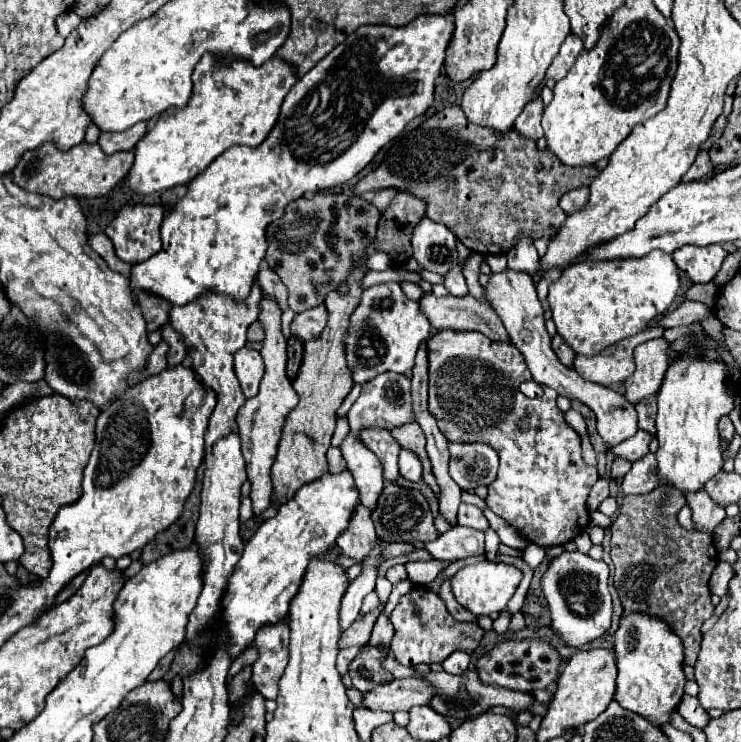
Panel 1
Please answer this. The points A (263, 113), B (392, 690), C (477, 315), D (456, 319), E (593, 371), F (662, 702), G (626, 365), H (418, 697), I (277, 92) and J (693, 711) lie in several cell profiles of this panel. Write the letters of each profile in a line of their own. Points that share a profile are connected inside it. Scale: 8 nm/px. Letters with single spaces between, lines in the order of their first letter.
A I
B H
C D
E G
F
J

